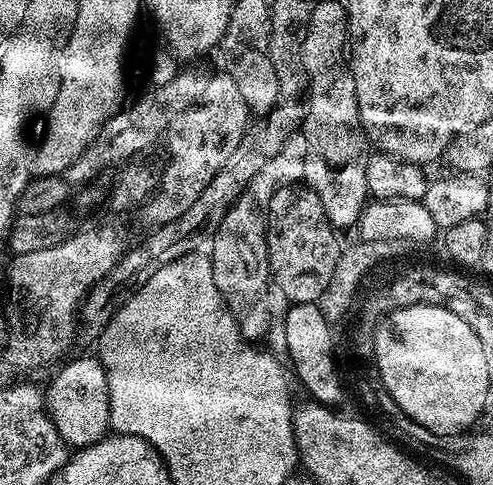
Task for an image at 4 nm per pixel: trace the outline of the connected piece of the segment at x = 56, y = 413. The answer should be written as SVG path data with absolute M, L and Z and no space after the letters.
M94 357L74 359L71 363L65 363L57 368L59 371L55 373L50 388L48 386L45 388L46 411L67 448L90 447L93 443L101 441L110 426L110 398L106 370Z

